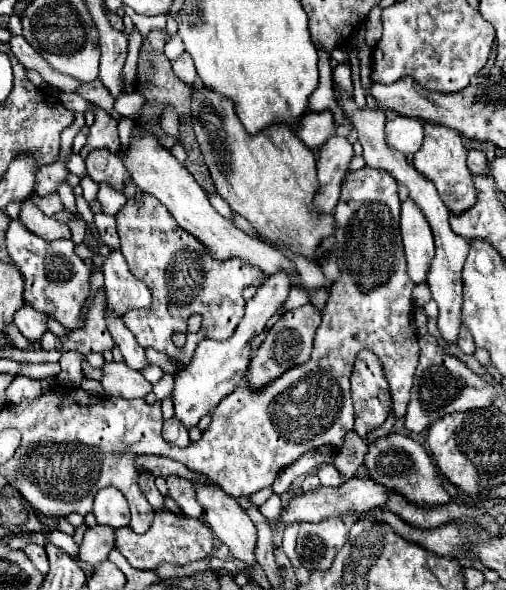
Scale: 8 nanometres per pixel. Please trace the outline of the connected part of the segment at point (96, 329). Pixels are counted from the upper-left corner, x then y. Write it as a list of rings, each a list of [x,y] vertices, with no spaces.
[[[100,287],[90,307],[84,328],[68,332],[66,336],[56,336],[52,332],[46,332],[40,340],[44,350],[60,350],[60,352],[80,352],[80,354],[103,353],[114,346],[114,340],[110,332],[106,330],[104,316],[105,292],[104,287]]]

